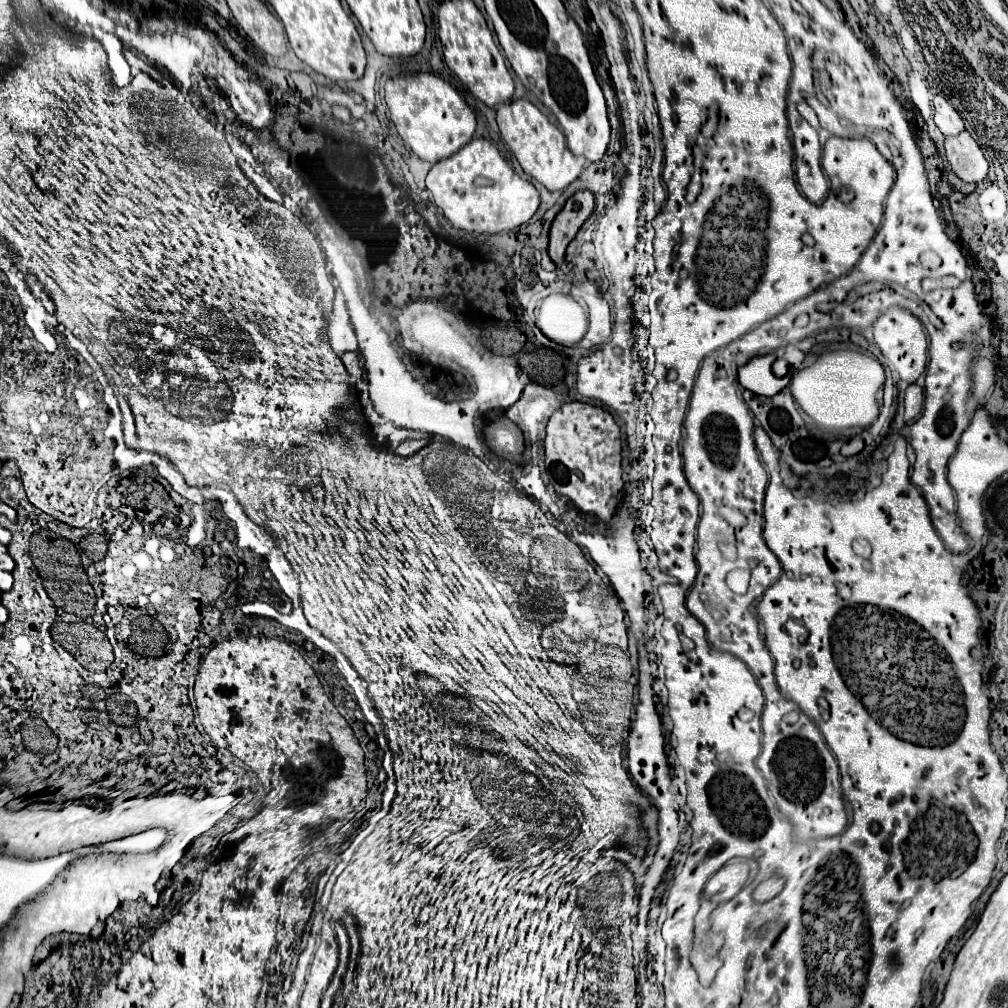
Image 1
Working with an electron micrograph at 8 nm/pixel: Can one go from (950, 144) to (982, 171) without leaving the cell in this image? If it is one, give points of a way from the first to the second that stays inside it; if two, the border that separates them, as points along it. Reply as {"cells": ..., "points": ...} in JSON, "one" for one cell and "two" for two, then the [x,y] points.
{"cells":"one","points":[[967,153]]}

